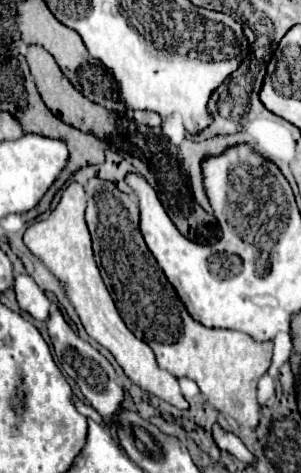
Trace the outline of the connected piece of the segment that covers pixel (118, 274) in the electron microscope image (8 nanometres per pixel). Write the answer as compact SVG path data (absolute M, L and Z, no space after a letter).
M98 178L88 182L86 194L86 222L94 242L94 258L124 324L154 350L160 368L176 378L194 380L216 410L228 412L240 426L254 430L260 412L256 384L270 368L272 342L256 342L244 332L206 328L196 322L178 300L174 286L160 270L140 234L136 200L116 190L112 182Z

